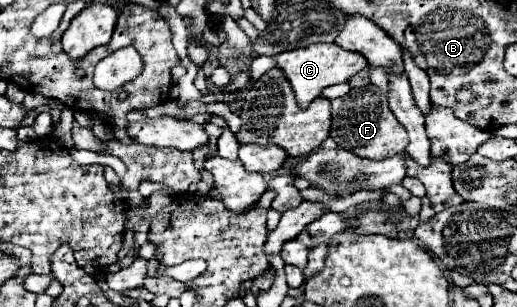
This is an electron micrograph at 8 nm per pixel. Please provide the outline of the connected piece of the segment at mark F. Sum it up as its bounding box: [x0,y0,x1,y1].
[331,84,409,160]

